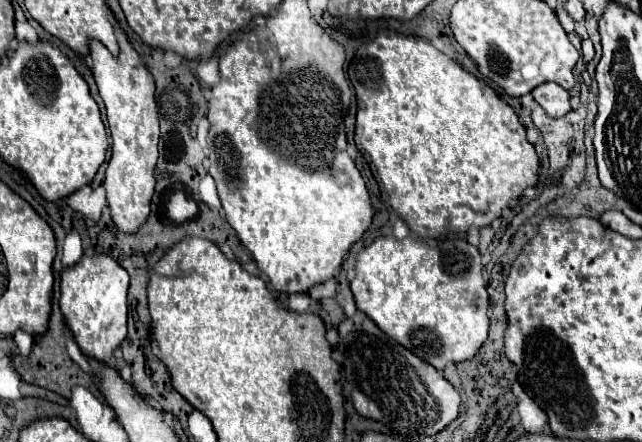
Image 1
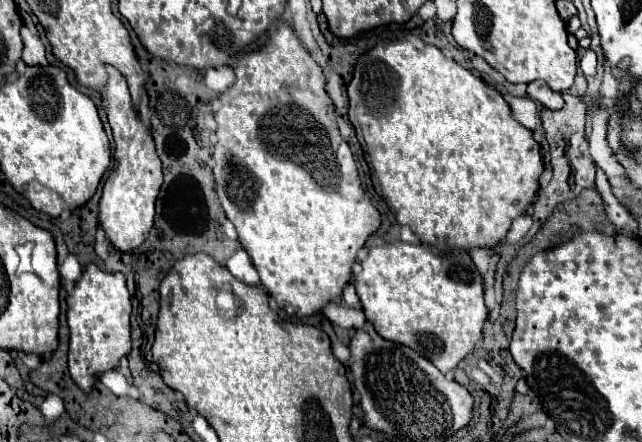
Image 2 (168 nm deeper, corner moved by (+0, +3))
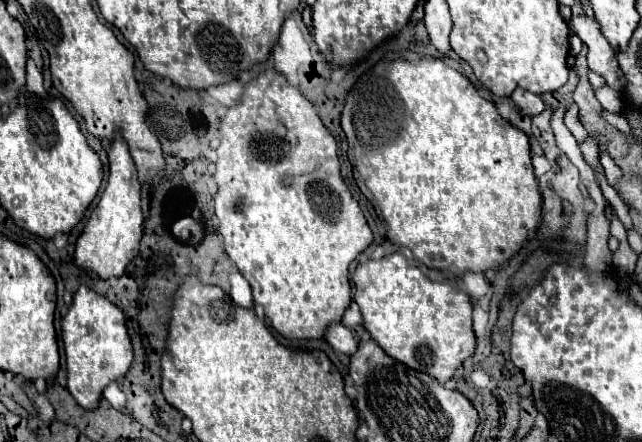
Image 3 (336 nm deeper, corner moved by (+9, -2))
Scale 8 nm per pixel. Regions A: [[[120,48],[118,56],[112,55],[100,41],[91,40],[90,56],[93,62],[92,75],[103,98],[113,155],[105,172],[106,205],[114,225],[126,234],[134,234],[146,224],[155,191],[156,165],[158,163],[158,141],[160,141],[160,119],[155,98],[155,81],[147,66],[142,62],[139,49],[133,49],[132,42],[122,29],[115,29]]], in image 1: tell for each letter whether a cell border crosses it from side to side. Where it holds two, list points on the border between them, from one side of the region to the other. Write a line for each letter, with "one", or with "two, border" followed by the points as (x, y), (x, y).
A: one

